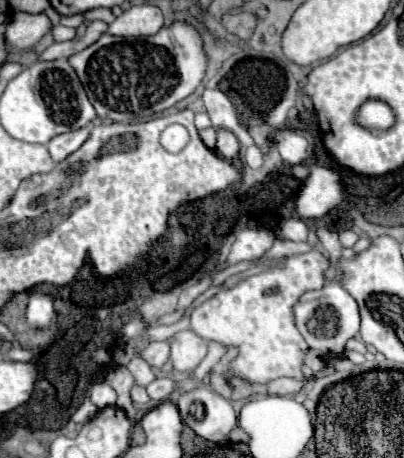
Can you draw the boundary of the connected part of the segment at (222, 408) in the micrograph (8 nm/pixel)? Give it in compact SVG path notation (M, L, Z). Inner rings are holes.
M210 386L182 392L176 406L184 424L204 440L220 442L238 424L238 416L230 400L214 392Z

